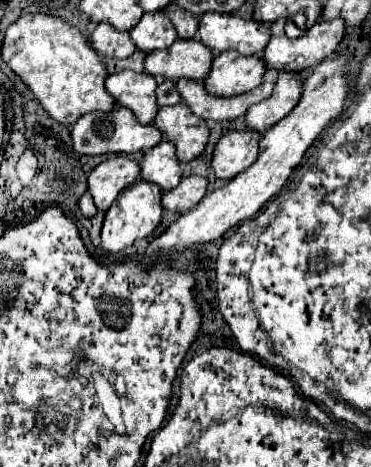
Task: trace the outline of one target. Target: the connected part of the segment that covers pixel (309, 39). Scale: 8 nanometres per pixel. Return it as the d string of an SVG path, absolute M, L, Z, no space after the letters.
M278 19L272 23L272 39L268 43L268 47L264 49L264 61L268 65L268 69L288 69L288 71L304 71L308 67L312 67L314 63L320 63L324 61L326 57L330 57L338 43L344 39L346 35L346 25L344 25L344 19L334 19L334 21L324 21L324 19L318 19L310 29L306 29L298 39L290 39L286 37L284 33L284 19Z

